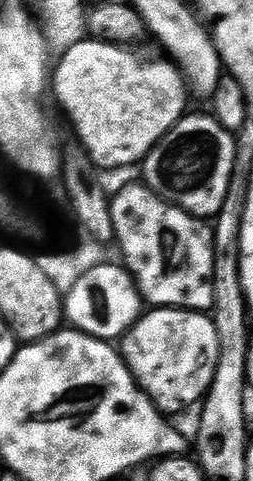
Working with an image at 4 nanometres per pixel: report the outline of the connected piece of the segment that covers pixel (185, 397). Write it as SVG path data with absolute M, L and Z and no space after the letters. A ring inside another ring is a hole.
M177 307L151 309L121 339L121 354L139 388L168 416L200 402L217 369L219 338L214 318Z

